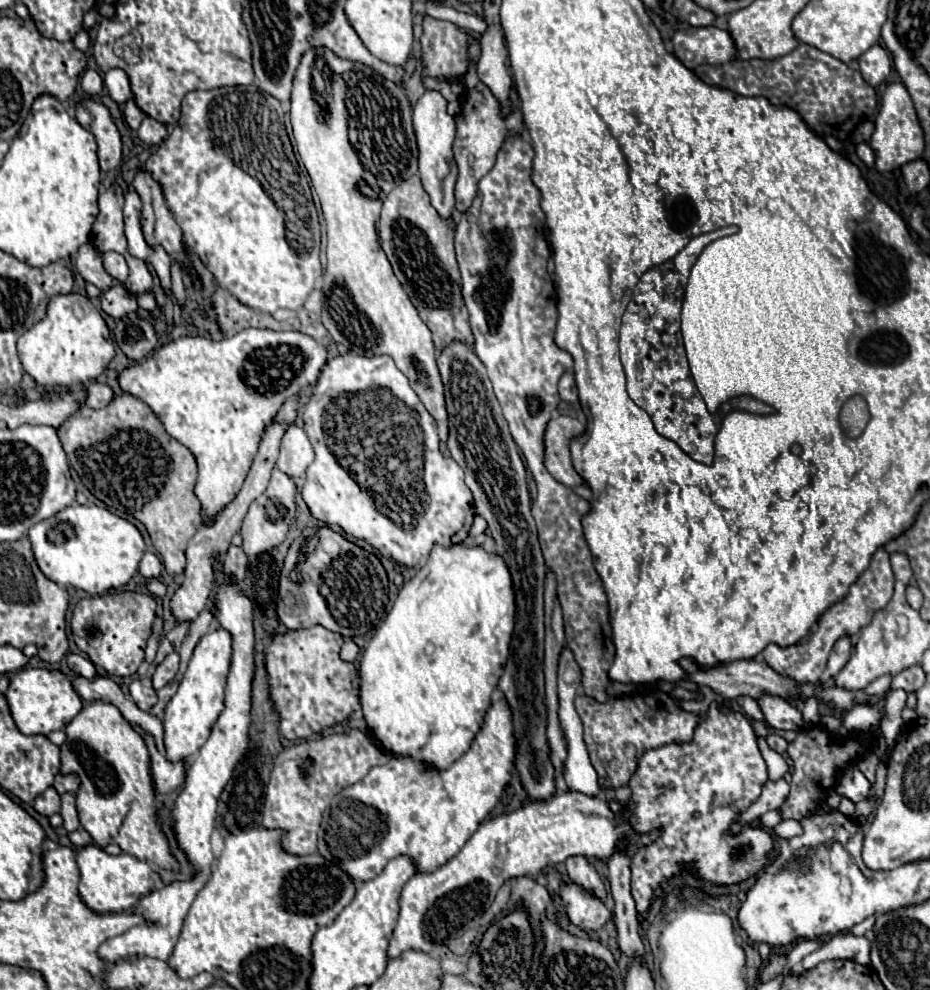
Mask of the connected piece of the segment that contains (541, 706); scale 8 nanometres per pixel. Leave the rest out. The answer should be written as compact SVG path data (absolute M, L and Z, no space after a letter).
M454 340L442 348L438 368L444 382L446 406L450 416L450 456L466 474L466 484L474 494L476 514L488 522L488 530L496 542L496 554L506 562L516 592L516 626L510 644L510 658L500 678L500 692L512 710L512 726L516 738L514 766L526 794L544 802L556 794L554 764L550 760L550 744L546 736L548 708L544 688L544 574L546 562L538 542L538 530L530 514L530 494L526 484L526 466L518 446L512 440L500 404L492 392L484 364L474 350Z

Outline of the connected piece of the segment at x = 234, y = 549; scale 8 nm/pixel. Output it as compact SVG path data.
M230 546L224 558L224 572L230 574L236 582L244 580L244 572L246 572L246 554L240 546Z

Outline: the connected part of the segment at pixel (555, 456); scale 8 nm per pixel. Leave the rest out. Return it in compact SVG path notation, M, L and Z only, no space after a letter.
M558 416L548 422L544 432L544 466L564 486L578 486L582 478L570 460L570 440L584 432L584 424L572 416Z

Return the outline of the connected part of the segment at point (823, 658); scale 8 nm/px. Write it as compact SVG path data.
M880 548L872 556L872 562L866 568L866 572L850 586L848 596L842 602L828 608L820 616L816 628L812 630L812 634L808 638L804 638L800 644L788 646L788 648L780 648L776 644L770 644L762 652L762 658L772 668L776 668L776 672L794 678L796 682L818 682L824 668L826 668L826 662L828 662L828 656L830 656L834 642L842 636L852 636L858 630L862 630L864 626L868 626L874 612L878 612L880 608L884 608L890 602L892 592L894 592L894 572L892 572L892 566L890 566L890 554L884 548Z

